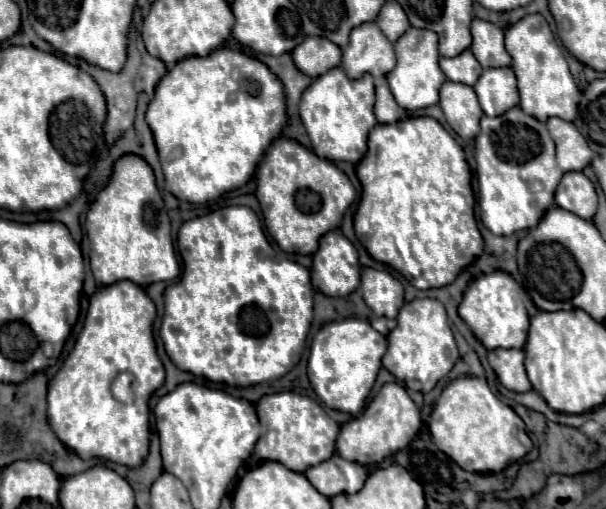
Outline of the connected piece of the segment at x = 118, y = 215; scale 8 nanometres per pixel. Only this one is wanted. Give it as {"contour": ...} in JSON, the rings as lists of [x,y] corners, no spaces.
{"contour":[[[124,155],[118,159],[110,185],[98,193],[88,211],[86,233],[92,245],[90,267],[100,285],[114,285],[128,279],[146,287],[180,277],[164,201],[150,165],[138,155]]]}

